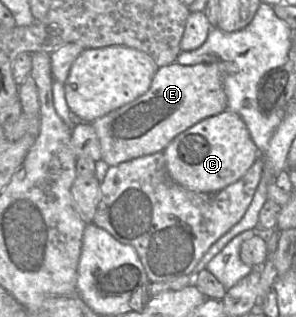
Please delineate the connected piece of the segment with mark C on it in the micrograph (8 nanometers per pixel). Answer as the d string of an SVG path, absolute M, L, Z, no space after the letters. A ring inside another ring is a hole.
M226 110L178 134L163 151L171 178L196 192L216 192L240 179L260 152L239 114Z

